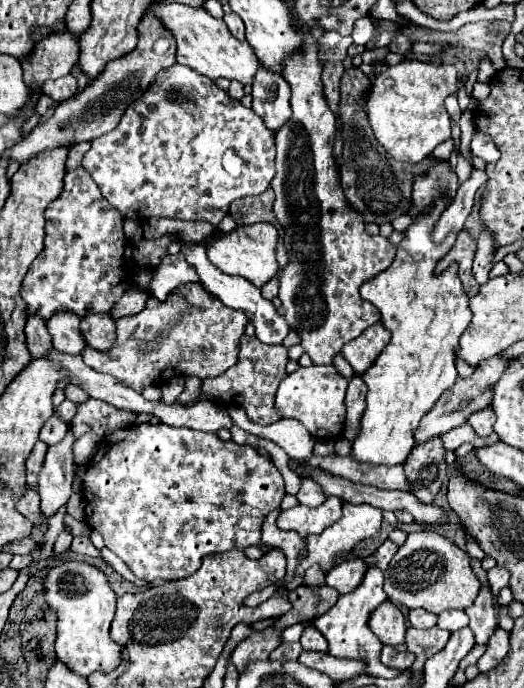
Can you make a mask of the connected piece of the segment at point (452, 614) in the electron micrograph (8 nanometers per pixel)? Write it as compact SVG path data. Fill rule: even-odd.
M449 609L449 611L445 611L445 613L439 615L439 623L437 623L437 627L447 629L447 631L457 631L457 629L467 627L467 623L469 623L469 619L467 619L465 611Z

